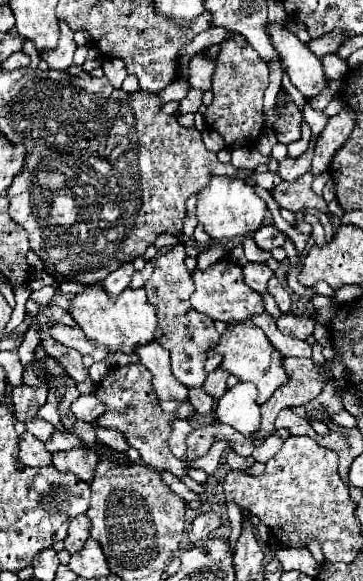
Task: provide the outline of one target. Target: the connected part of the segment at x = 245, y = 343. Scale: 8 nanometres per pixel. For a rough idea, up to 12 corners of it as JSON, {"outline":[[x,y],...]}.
{"outline":[[227,325],[209,355],[257,387],[265,403],[285,383],[281,355],[259,327]]}

